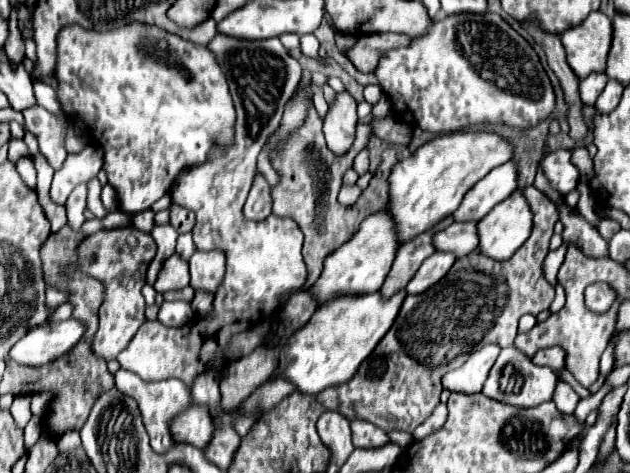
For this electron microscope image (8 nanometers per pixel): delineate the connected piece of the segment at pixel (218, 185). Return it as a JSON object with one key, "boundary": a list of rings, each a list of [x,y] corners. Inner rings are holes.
{"boundary":[[[216,33],[216,37],[210,41],[208,47],[216,53],[218,63],[222,65],[222,69],[228,77],[228,83],[230,83],[230,93],[234,97],[234,105],[236,105],[236,113],[238,113],[236,141],[226,153],[216,151],[214,155],[210,155],[210,159],[204,165],[190,167],[190,169],[182,171],[182,175],[178,175],[178,179],[176,179],[170,195],[172,195],[176,205],[192,209],[196,213],[196,227],[192,231],[196,249],[198,251],[222,249],[226,253],[226,275],[224,275],[222,287],[218,287],[218,291],[214,293],[216,295],[214,313],[210,319],[192,321],[192,323],[188,323],[176,331],[164,331],[164,325],[160,321],[146,321],[138,329],[138,333],[134,335],[130,345],[118,355],[118,363],[122,369],[136,373],[144,381],[178,377],[186,385],[192,385],[192,381],[198,373],[210,369],[214,349],[204,347],[208,341],[214,339],[216,347],[224,347],[224,341],[228,341],[230,335],[246,331],[248,327],[252,327],[260,319],[266,319],[268,315],[272,315],[278,307],[278,297],[282,293],[298,291],[306,281],[306,265],[304,265],[302,253],[300,253],[304,235],[302,235],[300,227],[292,219],[274,214],[270,214],[261,223],[246,221],[242,217],[242,205],[246,201],[246,191],[250,191],[250,183],[256,175],[256,157],[260,153],[260,147],[272,135],[274,127],[280,125],[284,105],[294,95],[294,87],[298,87],[302,67],[294,57],[290,57],[290,53],[284,49],[280,39],[276,39],[276,37],[274,39],[262,39],[262,41],[244,41],[244,39],[236,39],[236,37]],[[218,335],[224,335],[224,339],[220,343],[218,343]]]}

